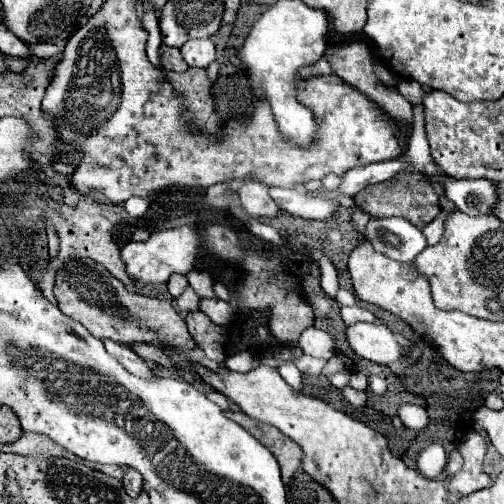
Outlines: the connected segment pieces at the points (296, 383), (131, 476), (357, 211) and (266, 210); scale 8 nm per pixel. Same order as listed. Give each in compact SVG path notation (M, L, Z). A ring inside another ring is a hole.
M284 362L280 368L278 368L280 376L294 388L294 390L302 390L302 374L298 372L298 368L294 366L294 362Z
M126 470L122 484L126 488L126 494L130 494L130 498L138 496L140 490L142 490L142 478L140 478L140 474L136 470Z
M358 206L352 208L352 224L354 224L354 228L366 228L368 220L370 220L368 212L362 212L362 208L358 208Z
M246 180L246 184L238 190L238 196L242 198L242 208L244 212L254 218L254 216L268 216L274 218L280 214L280 208L268 194L268 186L256 180Z

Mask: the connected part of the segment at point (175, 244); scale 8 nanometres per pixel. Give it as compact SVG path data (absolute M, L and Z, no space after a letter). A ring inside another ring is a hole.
M178 226L178 228L168 228L168 230L154 232L150 236L150 240L146 240L146 242L130 240L120 250L120 258L126 264L126 272L134 282L162 284L162 282L168 282L168 278L174 272L186 274L186 272L194 270L194 260L196 260L196 252L198 252L200 244L202 244L200 232L194 226Z

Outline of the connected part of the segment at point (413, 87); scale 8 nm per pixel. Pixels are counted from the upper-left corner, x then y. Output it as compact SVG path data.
M400 80L398 82L398 92L402 92L402 96L406 96L412 104L420 102L422 96L426 94L424 88L418 82L414 82L414 80Z

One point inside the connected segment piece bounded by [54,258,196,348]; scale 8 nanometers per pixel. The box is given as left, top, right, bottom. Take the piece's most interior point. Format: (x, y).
(86, 291)

